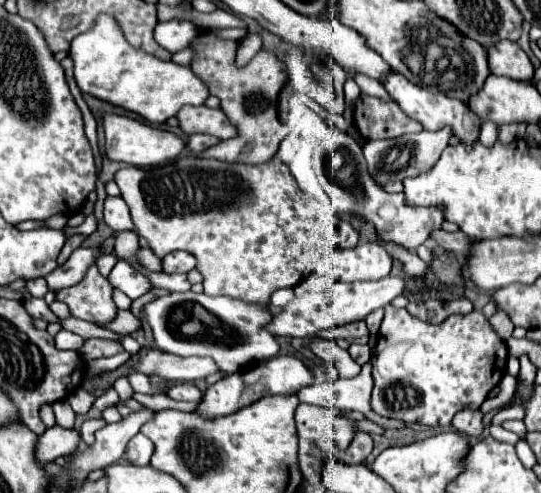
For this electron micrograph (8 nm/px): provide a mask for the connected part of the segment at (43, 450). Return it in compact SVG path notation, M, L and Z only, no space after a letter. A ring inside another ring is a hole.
M58 424L54 428L48 428L42 436L38 436L36 442L36 462L38 466L46 466L54 462L60 456L70 456L78 450L80 434L76 430L62 430Z

